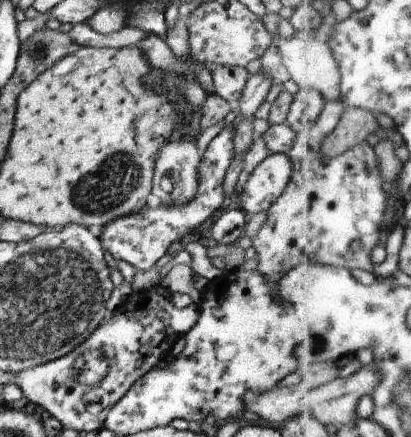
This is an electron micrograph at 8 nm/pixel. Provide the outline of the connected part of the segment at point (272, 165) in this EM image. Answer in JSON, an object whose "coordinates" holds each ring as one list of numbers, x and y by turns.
{"coordinates":[[283,153,268,154,251,172,239,194,244,213,267,210,281,194,292,173,292,162]]}

